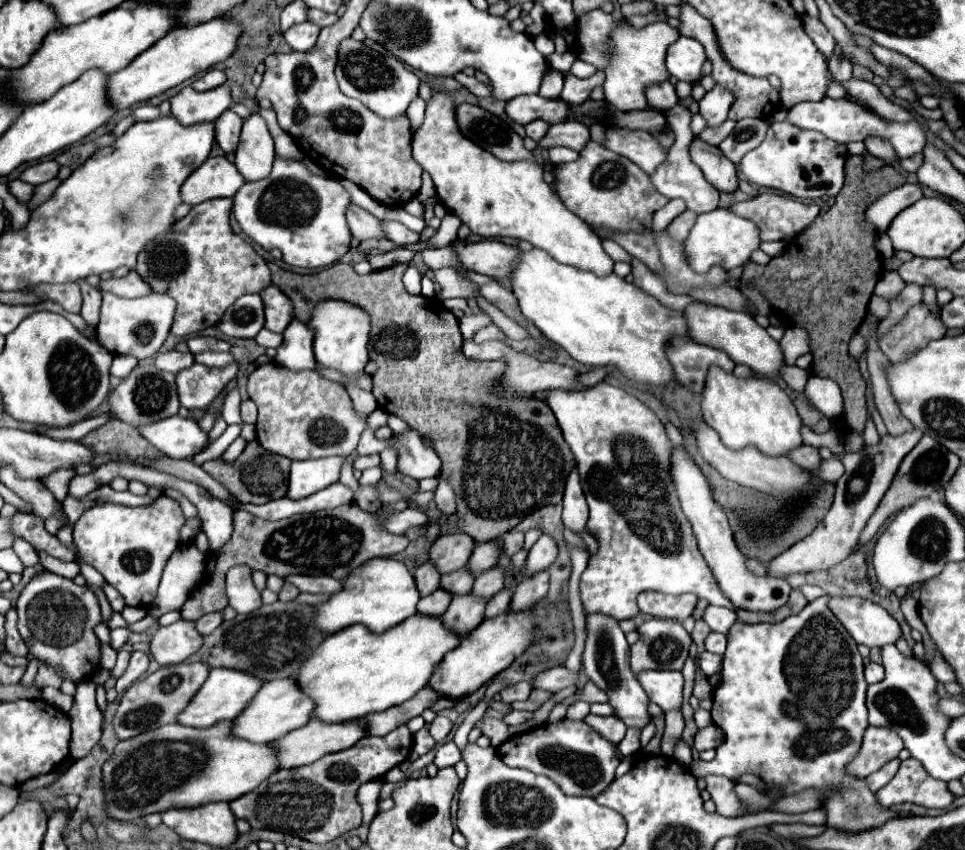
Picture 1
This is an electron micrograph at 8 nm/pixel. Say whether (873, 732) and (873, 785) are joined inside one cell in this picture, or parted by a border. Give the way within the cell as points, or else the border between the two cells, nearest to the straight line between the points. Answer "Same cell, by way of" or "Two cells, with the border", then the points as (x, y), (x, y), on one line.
Two cells, with the border (863, 778), (866, 778), (868, 775), (871, 775), (872, 773), (878, 771), (878, 769), (880, 769), (880, 767), (883, 767), (888, 761), (898, 758)

